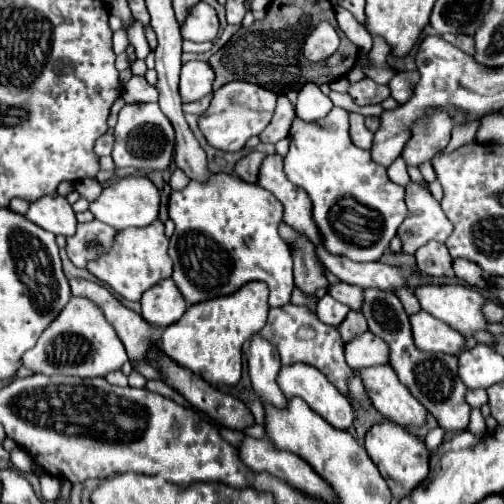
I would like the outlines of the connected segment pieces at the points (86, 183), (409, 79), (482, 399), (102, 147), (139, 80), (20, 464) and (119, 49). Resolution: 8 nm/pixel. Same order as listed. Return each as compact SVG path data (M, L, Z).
M87 178L85 180L75 182L75 190L89 200L89 202L93 202L99 197L103 188L96 178Z
M417 71L397 72L391 80L389 80L389 90L391 90L391 98L395 100L409 100L413 94L413 84L419 82L420 74Z
M479 388L479 390L467 390L465 400L467 400L467 404L471 408L481 408L483 404L487 404L487 392L483 388Z
M106 133L95 142L94 152L100 157L110 155L113 149L115 138L112 134Z
M133 76L125 86L121 98L125 104L147 104L147 102L157 102L157 88L147 84L143 76Z
M15 446L13 450L11 450L11 464L13 464L13 468L15 470L19 470L19 472L31 472L31 456L21 448L21 446Z
M117 30L117 32L113 34L113 50L115 50L115 54L117 54L117 56L123 54L127 46L129 46L129 42L127 42L127 34L125 34L123 30Z

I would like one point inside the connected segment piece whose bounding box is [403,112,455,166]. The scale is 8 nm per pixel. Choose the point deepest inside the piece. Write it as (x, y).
(433, 135)

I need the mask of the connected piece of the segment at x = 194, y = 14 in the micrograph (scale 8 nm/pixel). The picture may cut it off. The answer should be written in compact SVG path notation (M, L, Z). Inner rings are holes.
M199 2L193 8L189 8L189 14L181 24L183 40L209 42L209 40L215 40L217 32L219 32L217 12L209 4Z

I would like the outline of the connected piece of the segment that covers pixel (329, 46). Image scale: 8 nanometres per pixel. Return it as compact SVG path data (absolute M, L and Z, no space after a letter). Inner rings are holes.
M319 22L311 30L303 46L303 56L311 62L321 62L329 58L339 48L339 34L327 22Z

